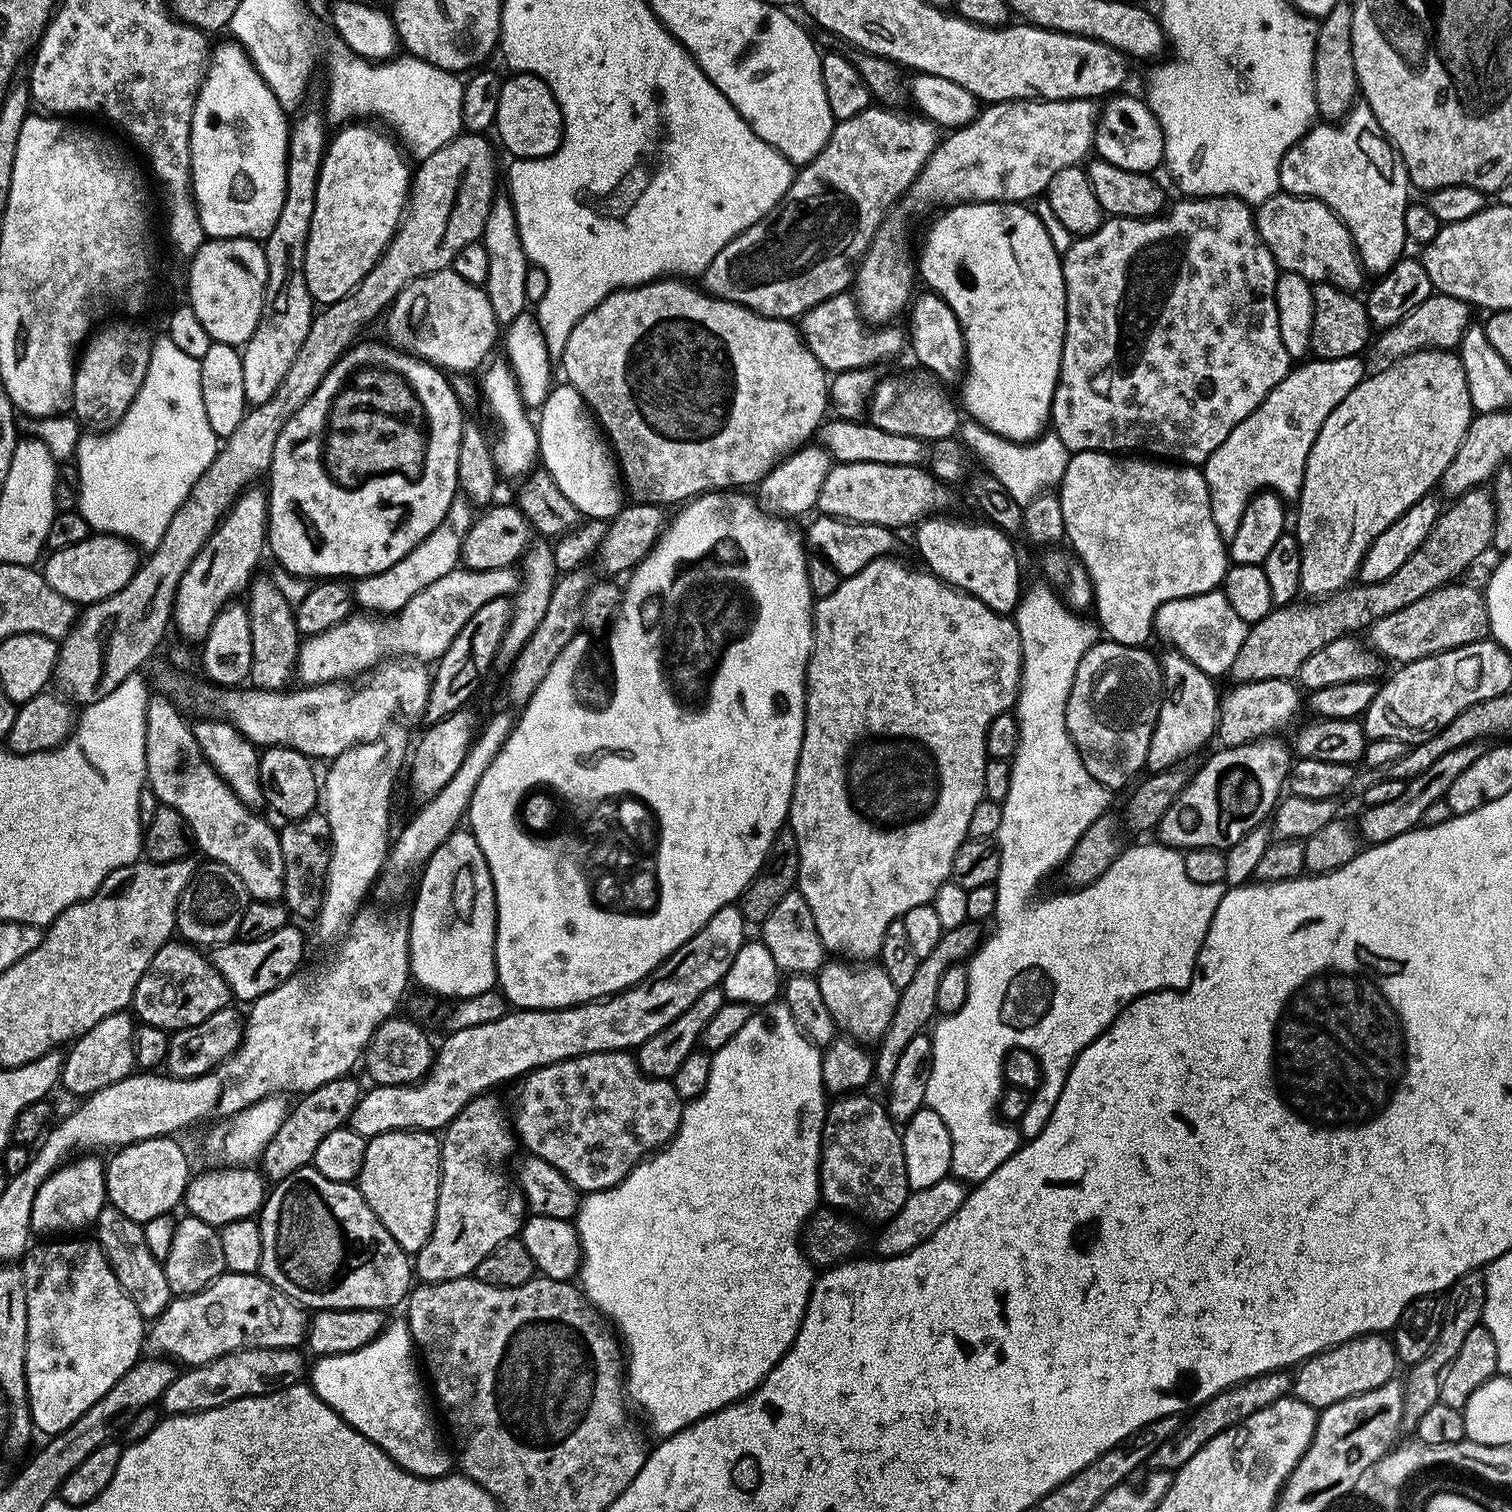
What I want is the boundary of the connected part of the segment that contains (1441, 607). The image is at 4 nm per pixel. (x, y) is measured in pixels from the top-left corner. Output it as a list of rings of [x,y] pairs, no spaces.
[[[1462,583],[1445,585],[1426,594],[1426,598],[1418,598],[1418,602],[1410,602],[1406,610],[1398,610],[1398,614],[1386,614],[1386,618],[1371,624],[1366,629],[1367,647],[1385,661],[1397,660],[1395,663],[1403,666],[1418,658],[1434,656],[1438,652],[1485,639],[1489,630],[1484,593],[1479,587],[1471,588]]]

